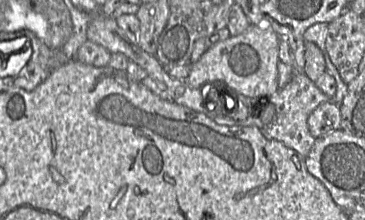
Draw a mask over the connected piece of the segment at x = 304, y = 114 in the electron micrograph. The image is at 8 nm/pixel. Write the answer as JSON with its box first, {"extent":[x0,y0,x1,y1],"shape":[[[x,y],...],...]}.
{"extent":[254,73,332,157],"shape":[[[294,73],[291,81],[283,88],[266,98],[256,101],[259,111],[255,106],[254,125],[269,140],[282,142],[287,148],[293,149],[303,157],[307,157],[316,139],[311,135],[307,120],[313,110],[321,103],[332,101],[325,95],[316,84],[311,81],[304,73]]]}

